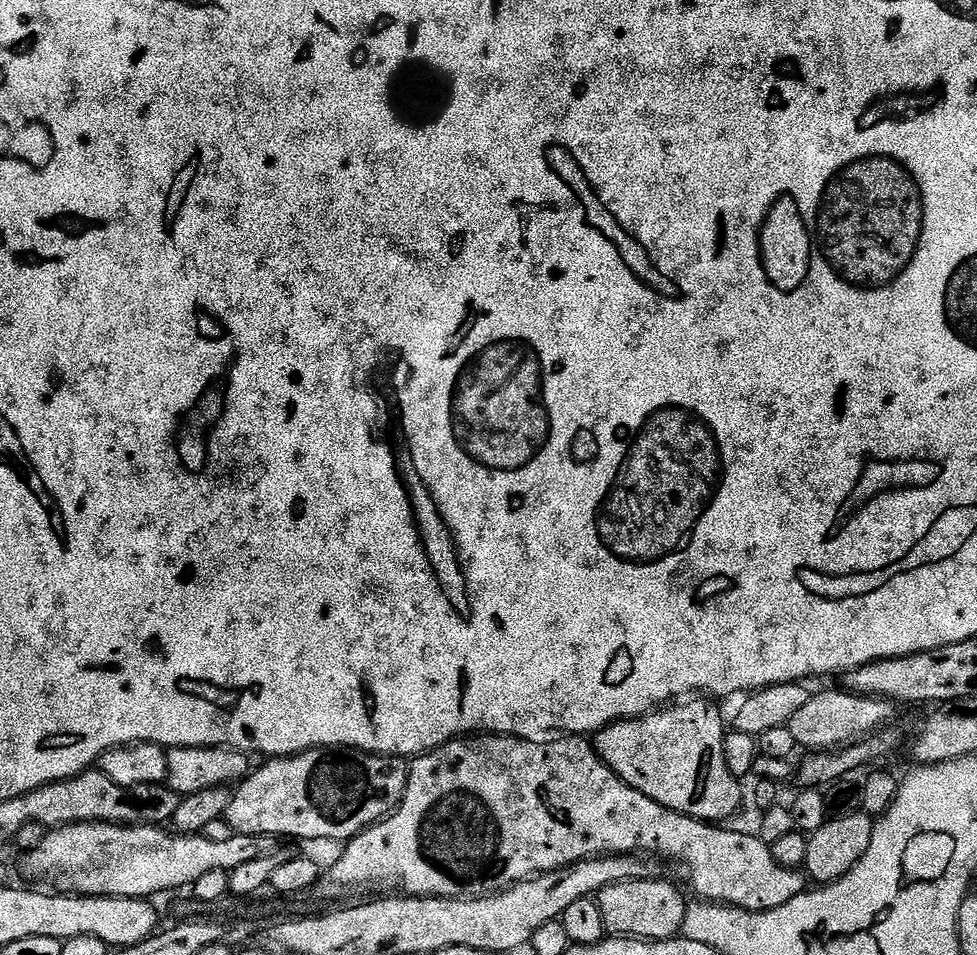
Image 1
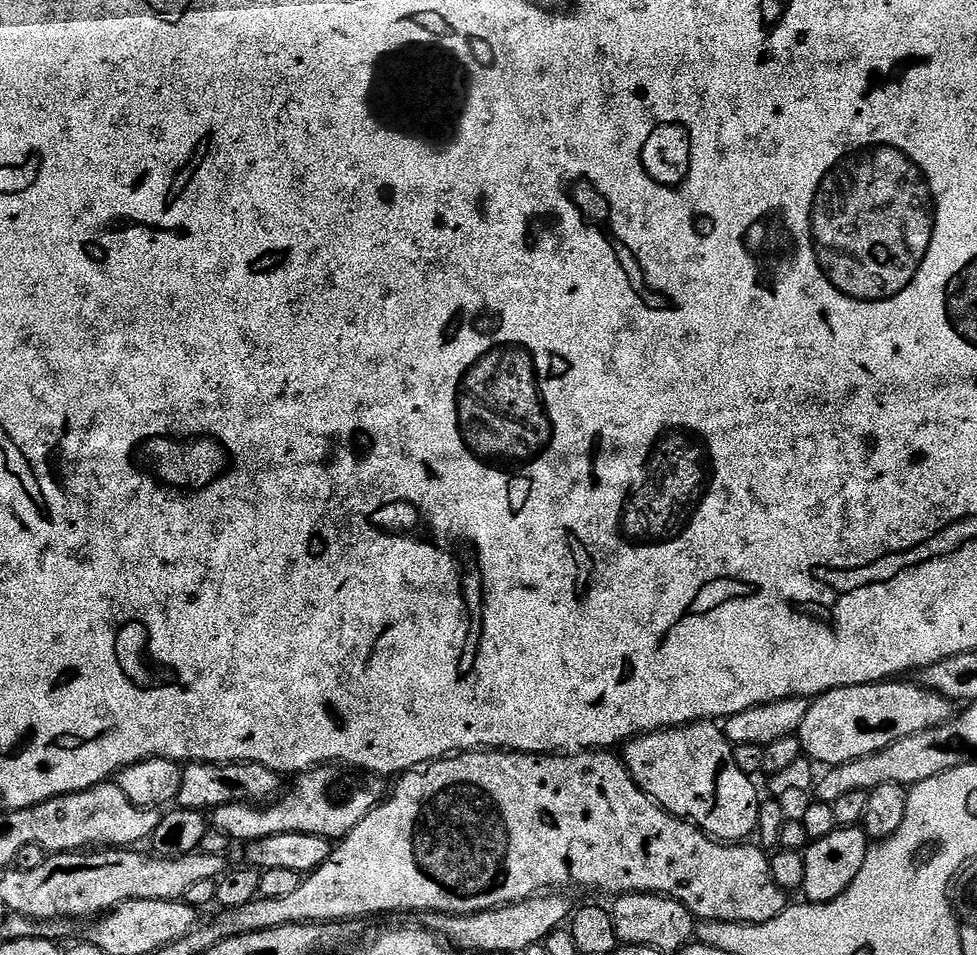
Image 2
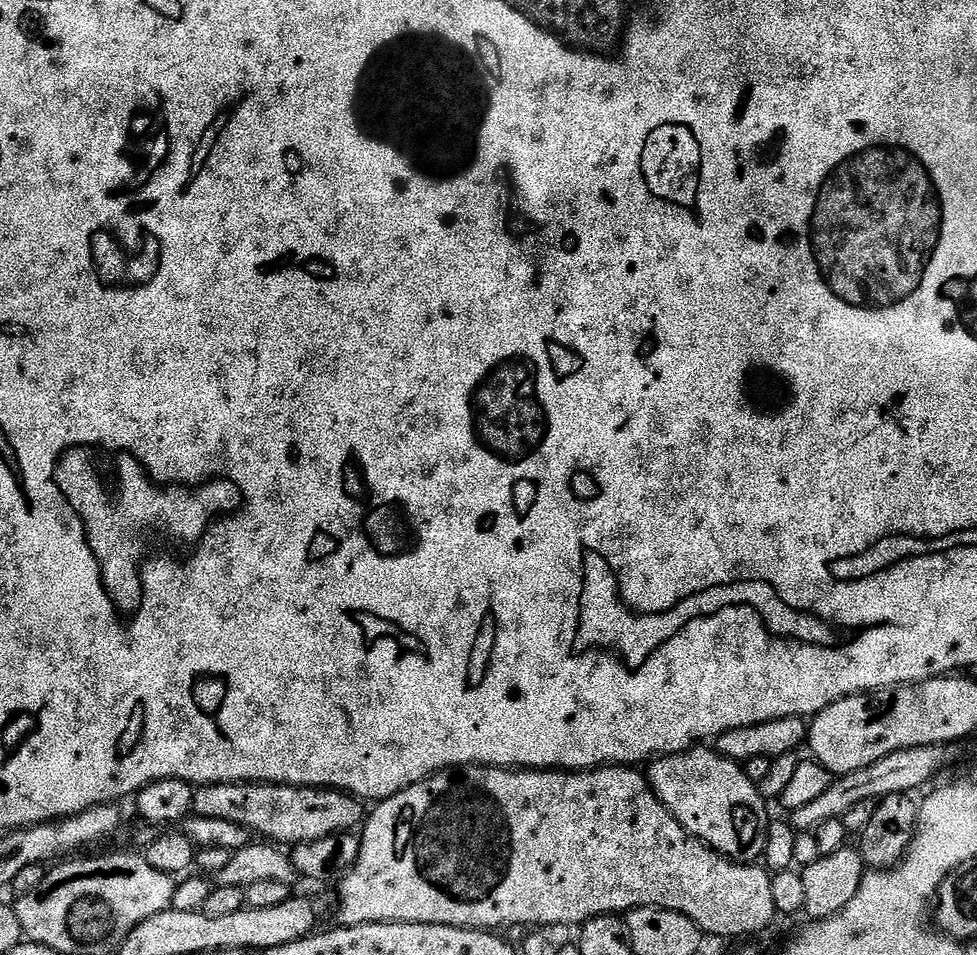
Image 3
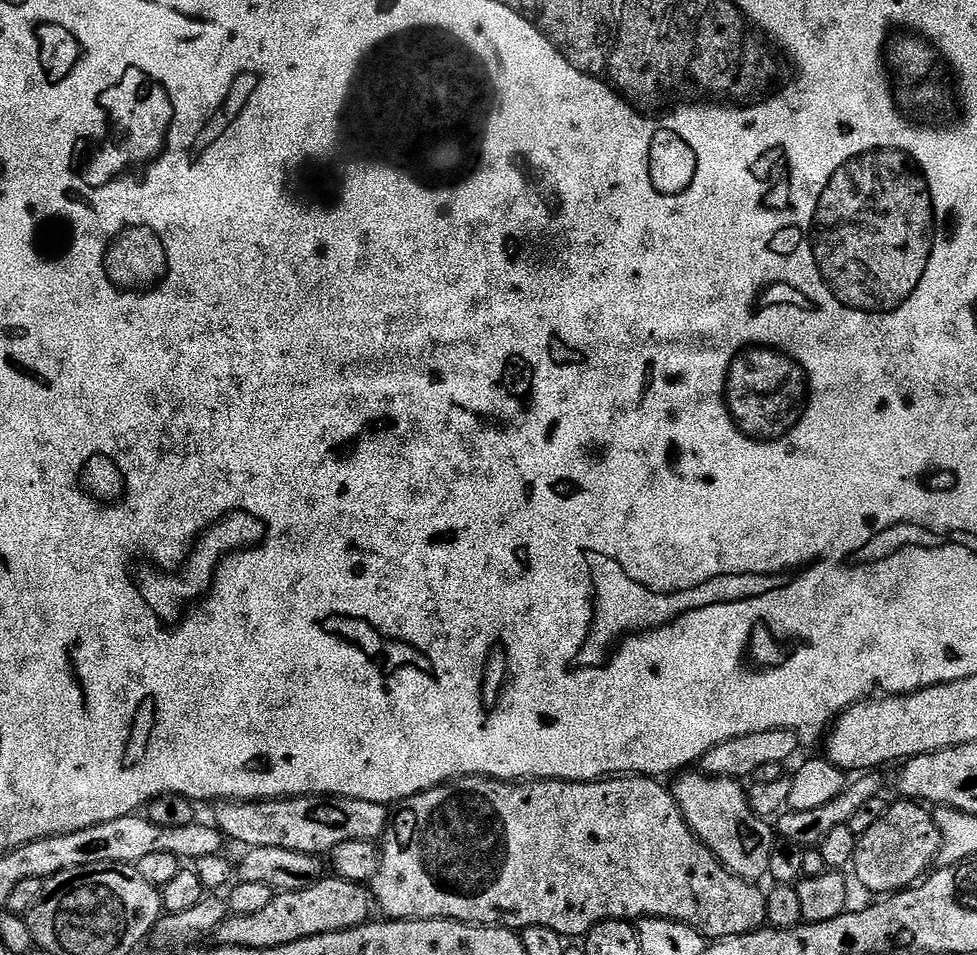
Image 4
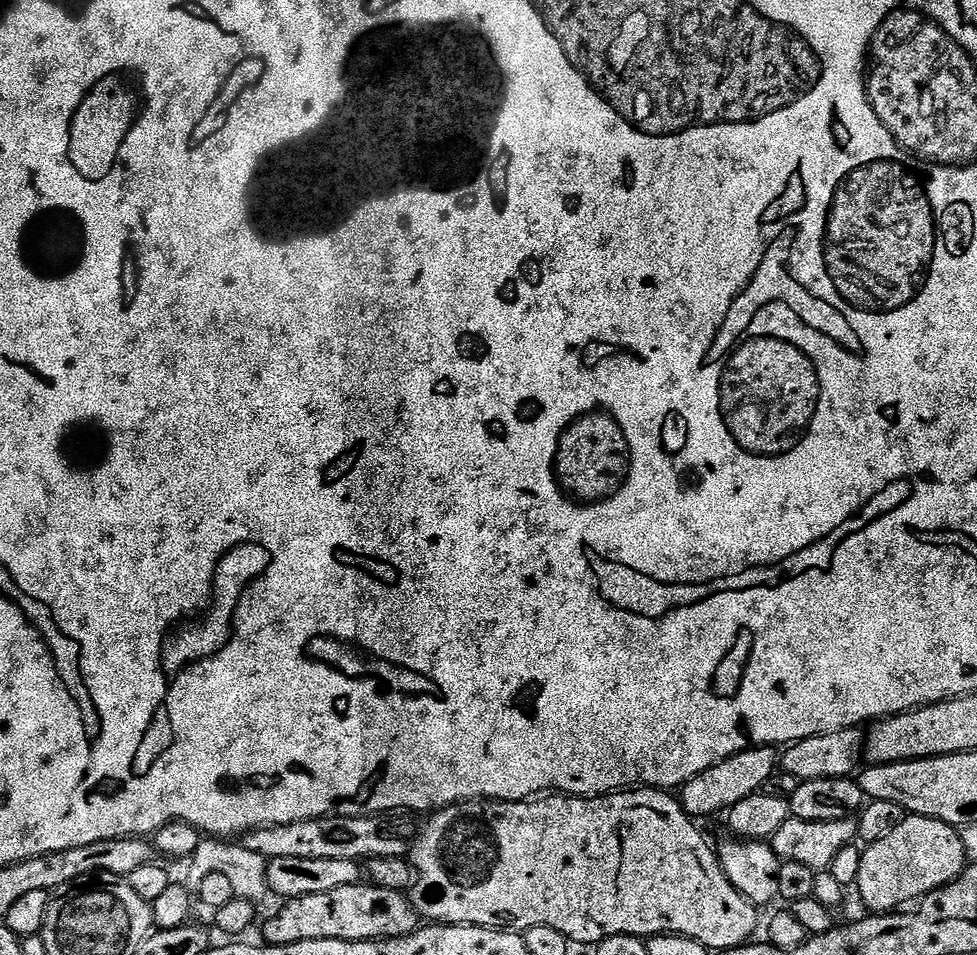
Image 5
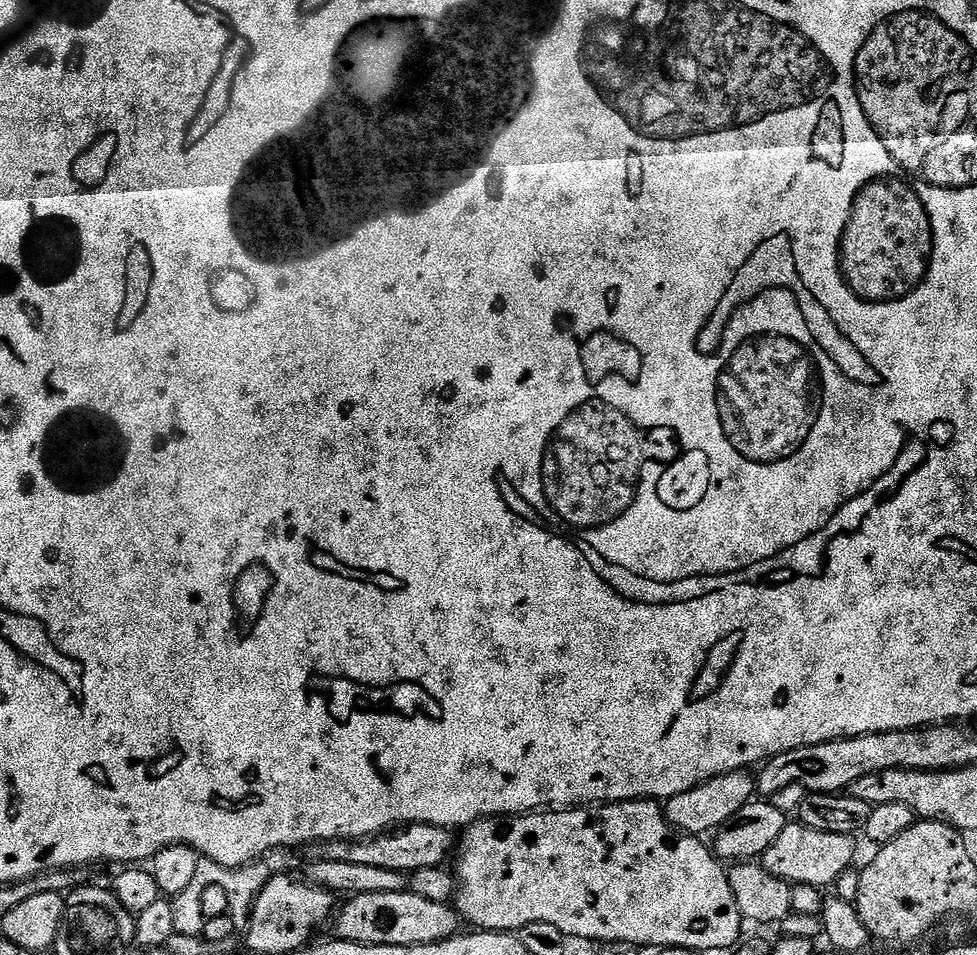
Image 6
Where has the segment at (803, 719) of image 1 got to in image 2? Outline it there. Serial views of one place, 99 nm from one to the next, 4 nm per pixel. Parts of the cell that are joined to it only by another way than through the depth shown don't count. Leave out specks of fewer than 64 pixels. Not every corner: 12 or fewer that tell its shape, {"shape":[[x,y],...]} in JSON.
{"shape":[[919,682],[815,697],[798,733],[817,765],[854,762],[952,719]]}

